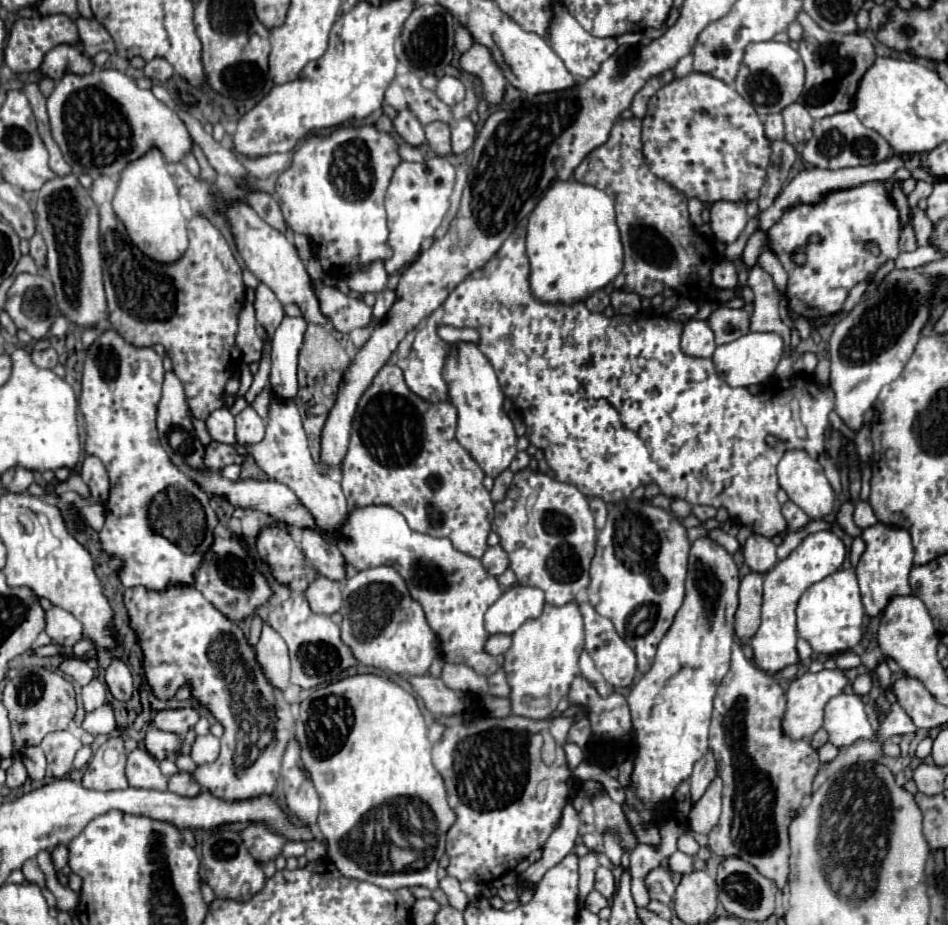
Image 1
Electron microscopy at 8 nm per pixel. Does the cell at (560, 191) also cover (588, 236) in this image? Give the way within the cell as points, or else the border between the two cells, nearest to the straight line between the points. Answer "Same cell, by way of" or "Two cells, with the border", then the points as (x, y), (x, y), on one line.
Same cell, by way of (569, 214)

